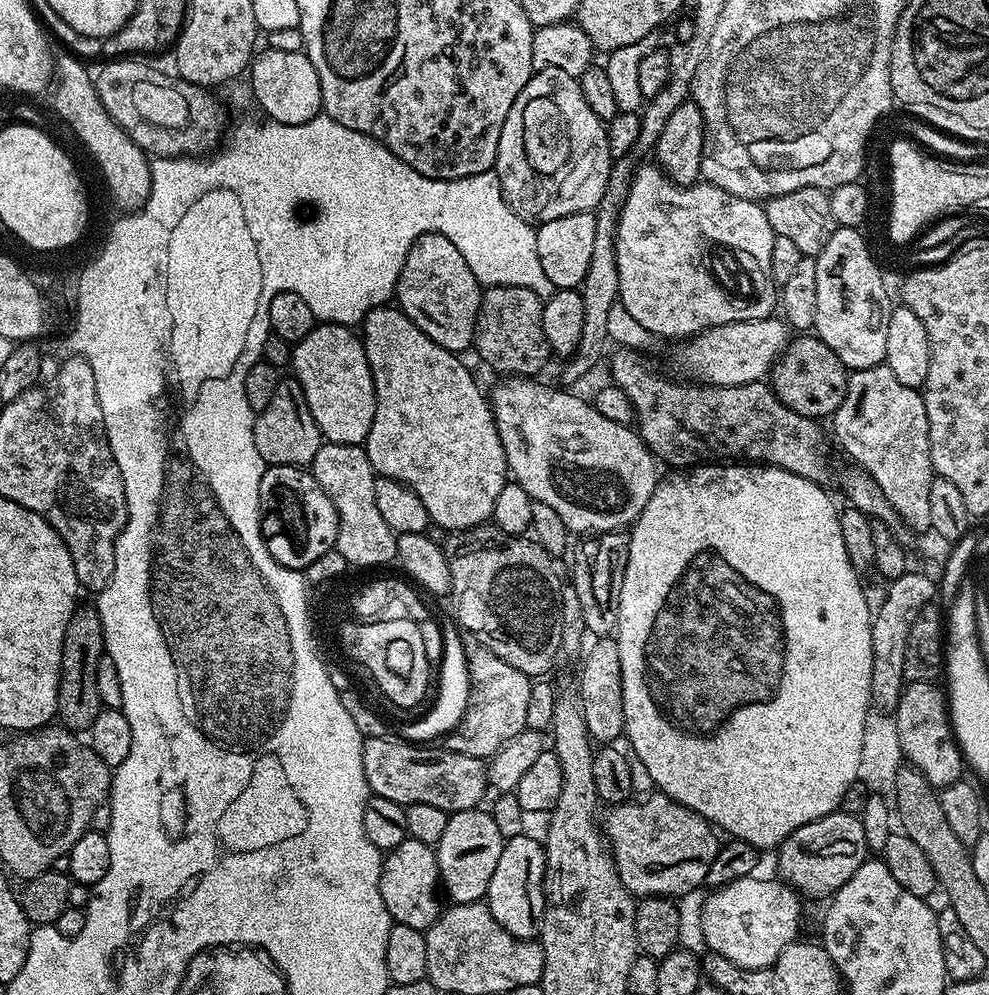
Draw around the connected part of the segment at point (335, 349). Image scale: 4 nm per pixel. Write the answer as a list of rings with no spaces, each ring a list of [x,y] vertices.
[[[317,323],[306,338],[295,341],[290,372],[306,394],[321,437],[329,444],[363,445],[370,434],[376,409],[376,391],[363,339],[347,324]]]

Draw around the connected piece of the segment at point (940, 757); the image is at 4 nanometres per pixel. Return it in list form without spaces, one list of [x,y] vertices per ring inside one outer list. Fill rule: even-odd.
[[[931,679],[911,681],[896,703],[894,717],[897,722],[903,759],[916,768],[939,790],[958,782],[966,772],[966,761],[956,738],[952,734],[952,721],[948,719],[948,698],[943,687]]]

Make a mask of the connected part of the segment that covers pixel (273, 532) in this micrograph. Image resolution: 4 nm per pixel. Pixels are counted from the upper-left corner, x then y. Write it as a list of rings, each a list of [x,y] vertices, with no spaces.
[[[269,464],[265,467],[260,483],[260,533],[264,536],[264,545],[283,568],[303,570],[310,566],[310,562],[322,558],[322,554],[333,551],[339,525],[338,514],[330,498],[322,490],[322,486],[318,486],[307,467],[295,468],[281,464]]]

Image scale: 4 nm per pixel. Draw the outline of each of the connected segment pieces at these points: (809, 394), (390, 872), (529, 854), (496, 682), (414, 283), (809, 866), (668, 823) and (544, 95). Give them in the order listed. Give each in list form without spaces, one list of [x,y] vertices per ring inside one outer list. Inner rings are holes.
[[[800,334],[789,339],[787,350],[772,365],[770,387],[783,404],[790,406],[790,410],[813,418],[831,418],[836,415],[838,406],[842,406],[842,398],[846,398],[849,375],[850,369],[819,336]]]
[[[409,838],[391,849],[383,857],[380,866],[380,889],[382,902],[386,902],[386,910],[390,910],[395,923],[428,929],[442,911],[442,889],[435,847]]]
[[[509,835],[490,878],[486,903],[500,926],[519,940],[536,940],[544,917],[544,846],[532,836]]]
[[[476,650],[468,658],[469,702],[461,720],[446,736],[450,752],[490,758],[514,734],[525,731],[526,705],[530,703],[533,681],[522,670],[514,670],[510,662],[502,662],[498,654]]]
[[[426,234],[414,242],[406,254],[402,274],[396,283],[395,303],[431,340],[457,354],[473,347],[476,319],[480,313],[482,286],[474,278],[474,270],[466,266],[466,258],[458,246],[442,234]]]
[[[837,810],[814,822],[806,822],[806,826],[798,826],[798,830],[794,830],[794,834],[787,836],[780,844],[778,855],[779,875],[801,897],[813,896],[823,901],[850,882],[850,874],[854,874],[854,870],[858,870],[858,866],[869,859],[870,849],[866,842],[866,830],[862,830],[861,817]]]
[[[655,795],[611,805],[605,816],[603,813],[602,831],[612,849],[622,886],[626,886],[633,897],[677,898],[704,884],[722,840],[717,829],[697,812],[674,802],[669,796]]]
[[[547,68],[541,72],[533,71],[530,82],[526,82],[526,86],[522,86],[514,106],[510,106],[510,114],[506,114],[506,122],[502,126],[502,138],[498,138],[498,154],[496,155],[494,171],[500,180],[500,189],[504,195],[504,201],[508,203],[510,210],[514,210],[514,214],[518,214],[524,220],[536,226],[550,222],[554,218],[562,218],[566,214],[591,212],[598,206],[598,202],[602,202],[602,194],[606,194],[606,182],[610,178],[613,163],[605,121],[600,120],[598,114],[594,114],[594,110],[590,110],[590,105],[586,102],[586,98],[582,98],[579,79],[566,74],[566,70]]]

